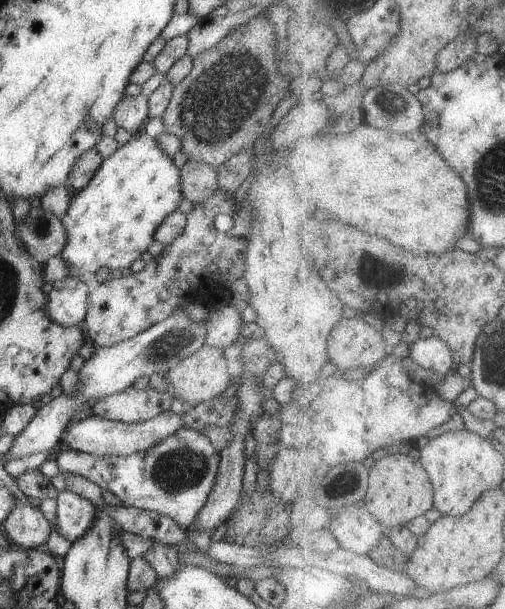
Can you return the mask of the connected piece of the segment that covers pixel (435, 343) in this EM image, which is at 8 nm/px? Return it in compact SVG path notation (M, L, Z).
M423 338L409 347L410 357L422 368L444 376L455 370L453 348L443 338Z

